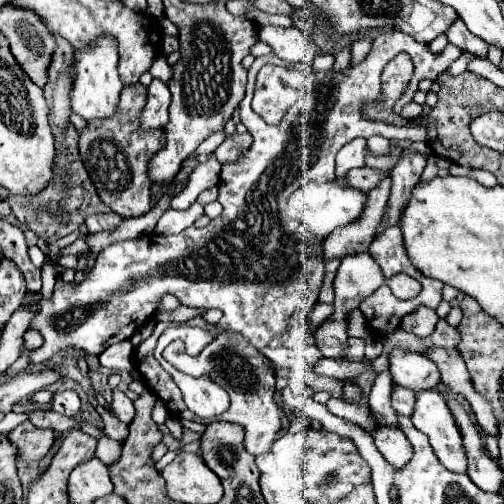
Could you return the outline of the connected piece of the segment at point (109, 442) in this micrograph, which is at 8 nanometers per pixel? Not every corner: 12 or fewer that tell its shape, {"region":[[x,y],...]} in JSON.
{"region":[[110,437],[98,439],[96,457],[106,467],[118,461],[120,445]]}

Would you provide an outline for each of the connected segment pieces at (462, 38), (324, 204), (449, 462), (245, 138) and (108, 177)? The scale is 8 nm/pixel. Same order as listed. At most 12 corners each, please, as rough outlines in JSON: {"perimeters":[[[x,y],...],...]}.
{"perimeters":[[[460,19],[446,37],[460,51],[482,57],[488,45],[462,25]],[[308,183],[288,199],[288,215],[324,239],[362,215],[366,193]],[[416,393],[412,423],[440,463],[466,473],[462,433],[444,397]],[[234,133],[216,149],[216,159],[236,163],[252,145],[250,133]],[[146,87],[80,133],[98,195],[122,217],[150,211],[148,163],[166,141],[140,125]]]}

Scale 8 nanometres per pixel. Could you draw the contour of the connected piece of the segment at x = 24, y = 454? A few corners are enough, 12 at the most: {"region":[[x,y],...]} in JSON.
{"region":[[20,423],[10,441],[18,457],[40,461],[54,441],[52,429]]}

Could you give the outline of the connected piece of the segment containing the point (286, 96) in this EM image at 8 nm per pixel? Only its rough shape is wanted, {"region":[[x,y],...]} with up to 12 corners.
{"region":[[264,65],[252,109],[278,125],[300,95],[296,69]]}

